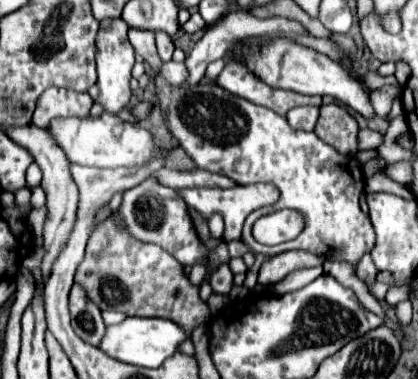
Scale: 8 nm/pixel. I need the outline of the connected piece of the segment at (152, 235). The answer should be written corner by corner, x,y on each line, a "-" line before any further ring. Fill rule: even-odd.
148,177
144,183
128,189
124,193
122,205
116,211
116,215
124,219
130,235
134,235
140,241
160,245
180,263
182,263
182,247
204,247
204,243
200,241
194,229
192,217
188,213
188,205
184,203
184,199
180,199
180,193
176,189
164,187
154,177

